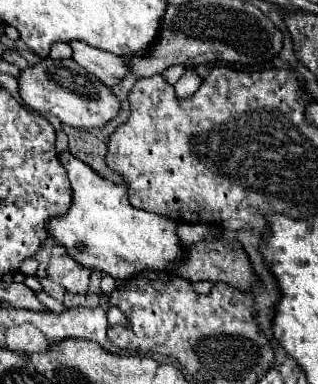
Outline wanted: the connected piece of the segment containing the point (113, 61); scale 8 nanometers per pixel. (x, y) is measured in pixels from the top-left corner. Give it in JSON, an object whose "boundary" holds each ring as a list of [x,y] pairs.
{"boundary":[[[71,41],[69,45],[73,49],[71,59],[75,59],[77,65],[81,65],[85,71],[95,75],[107,87],[119,83],[119,79],[123,79],[129,73],[125,71],[125,61],[113,53],[93,49],[81,41]]]}

